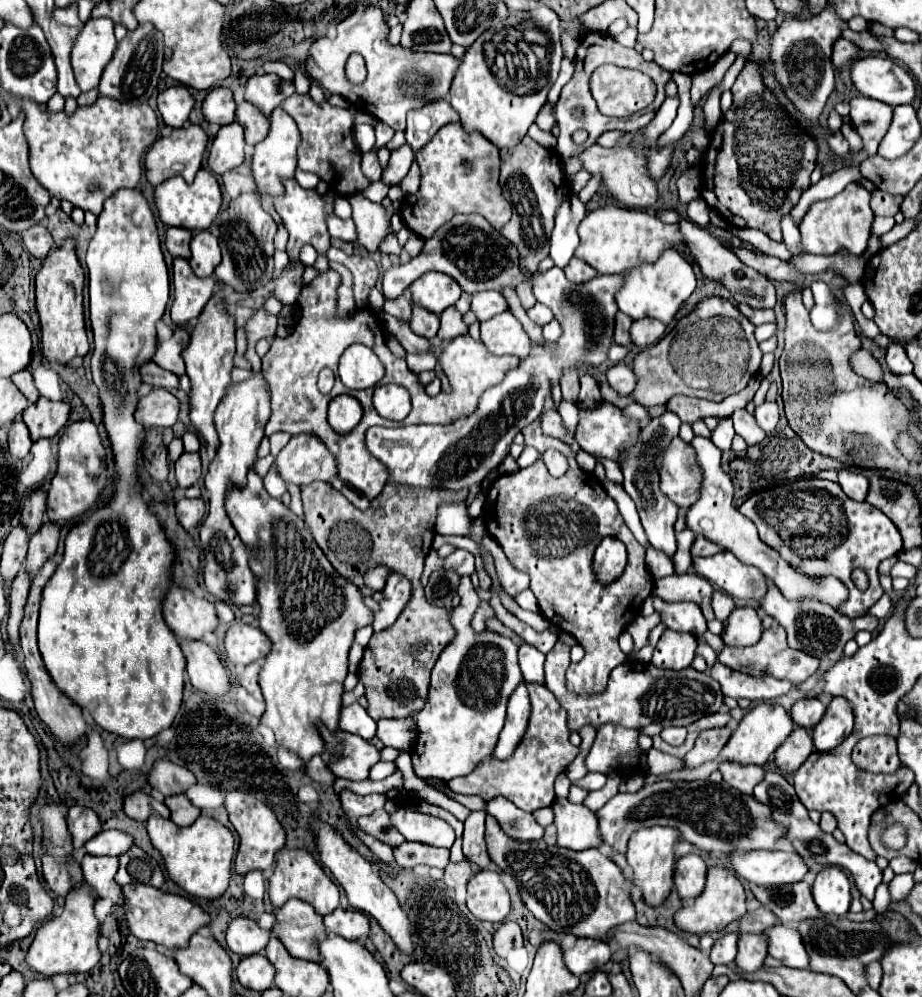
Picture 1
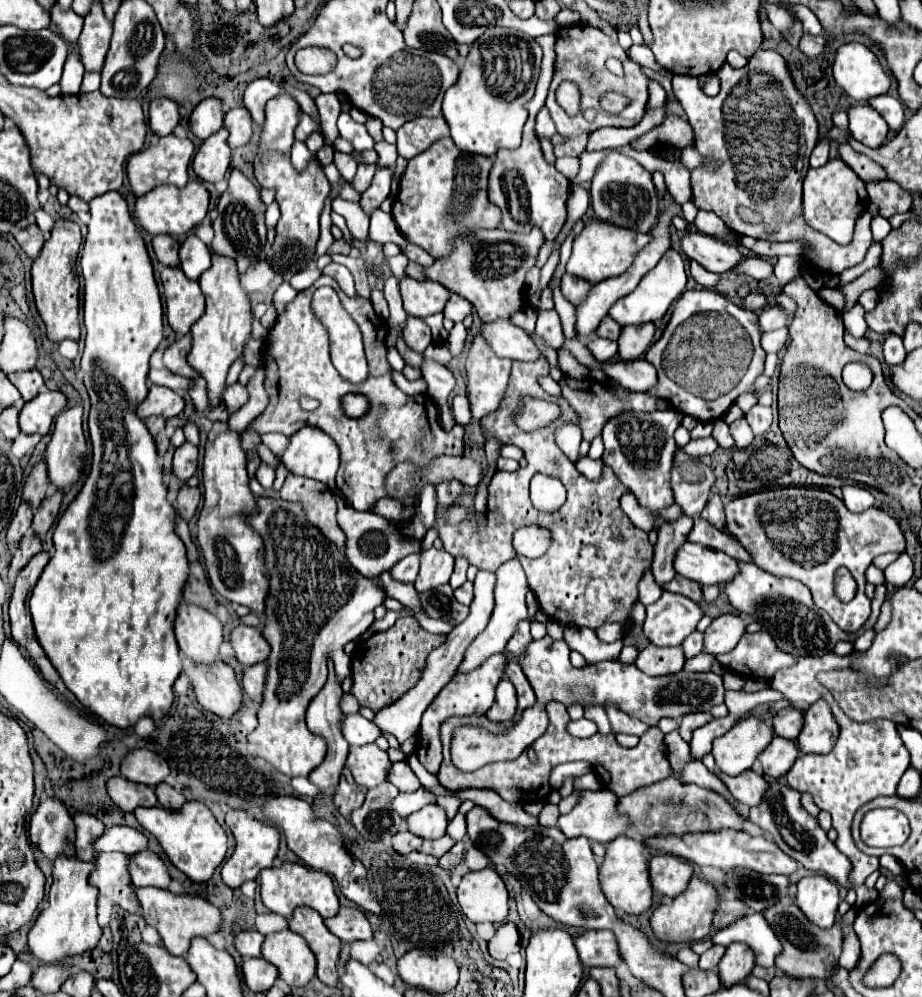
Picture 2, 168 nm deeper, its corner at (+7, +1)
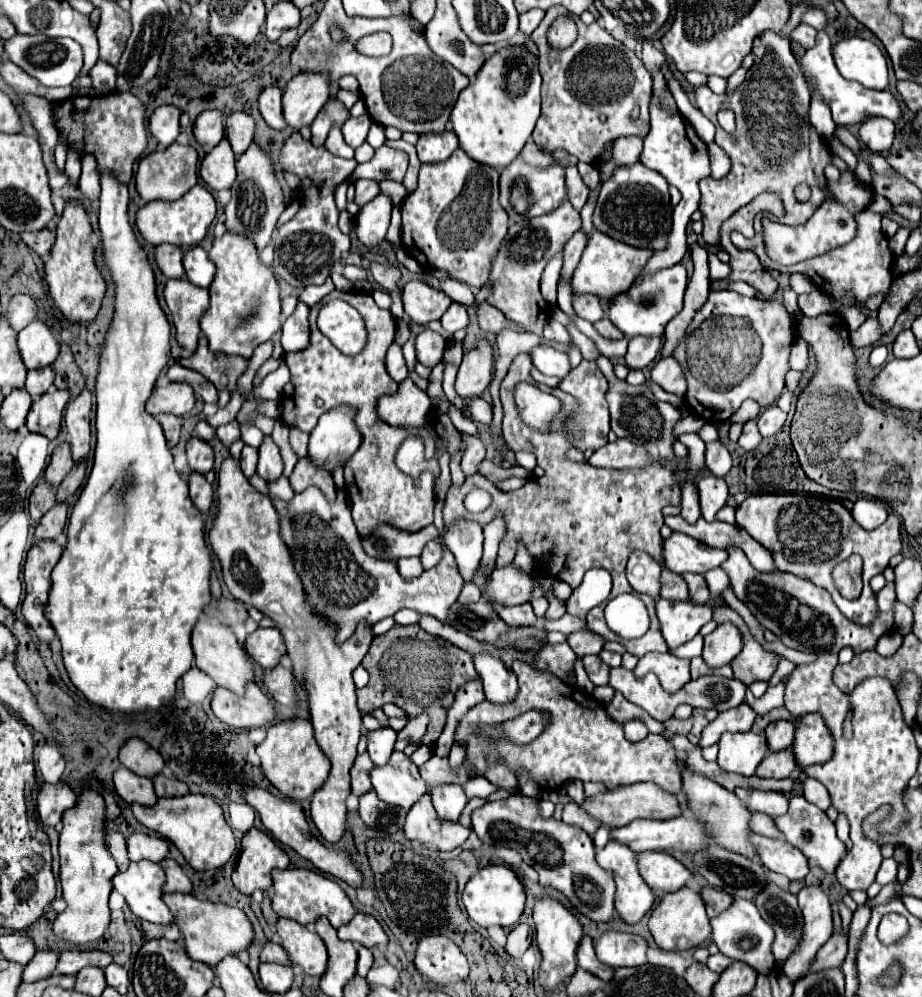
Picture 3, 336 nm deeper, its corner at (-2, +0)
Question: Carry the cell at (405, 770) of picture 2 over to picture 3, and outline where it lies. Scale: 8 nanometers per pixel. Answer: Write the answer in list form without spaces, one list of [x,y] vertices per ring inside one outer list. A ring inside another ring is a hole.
[[[433,755],[425,765],[419,767],[419,775],[427,783],[429,791],[431,791],[431,787],[437,787],[439,783],[457,783],[457,785],[463,785],[469,779],[465,765],[461,765],[461,769],[457,771],[457,775],[453,775],[449,771],[447,759],[441,759],[437,755]]]

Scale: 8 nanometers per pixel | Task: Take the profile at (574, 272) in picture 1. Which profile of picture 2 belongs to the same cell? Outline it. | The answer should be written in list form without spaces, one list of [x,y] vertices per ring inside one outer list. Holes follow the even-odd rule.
[[[564,274],[564,276],[562,276],[560,290],[562,290],[564,298],[566,298],[570,304],[574,304],[574,306],[578,306],[578,304],[588,296],[590,288],[592,288],[590,282],[586,284],[586,282],[582,282],[580,278],[574,278],[574,276],[570,276],[570,274]]]

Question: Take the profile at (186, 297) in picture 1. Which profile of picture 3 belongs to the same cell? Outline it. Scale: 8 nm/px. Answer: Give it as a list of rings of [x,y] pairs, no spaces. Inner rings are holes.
[[[169,279],[165,285],[165,301],[173,315],[179,345],[193,353],[201,333],[201,315],[205,315],[209,307],[209,291],[187,279]]]

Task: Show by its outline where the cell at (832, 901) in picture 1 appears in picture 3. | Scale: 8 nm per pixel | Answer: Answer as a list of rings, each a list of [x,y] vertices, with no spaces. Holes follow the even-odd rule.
[[[805,885],[799,891],[799,909],[803,913],[803,939],[797,951],[785,963],[777,961],[777,967],[793,981],[809,971],[815,953],[833,935],[833,909],[829,895],[817,885]]]

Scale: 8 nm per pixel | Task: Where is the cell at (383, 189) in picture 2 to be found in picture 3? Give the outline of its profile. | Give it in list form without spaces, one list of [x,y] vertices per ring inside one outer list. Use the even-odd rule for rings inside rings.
[[[379,193],[373,201],[363,205],[355,217],[355,233],[365,247],[377,247],[387,233],[389,219],[391,219],[391,197]]]

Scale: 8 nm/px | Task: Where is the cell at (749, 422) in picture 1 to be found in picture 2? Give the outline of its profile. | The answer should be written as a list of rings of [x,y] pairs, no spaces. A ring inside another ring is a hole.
[[[744,418],[734,420],[734,422],[730,424],[730,434],[732,434],[732,438],[736,440],[736,446],[738,446],[738,448],[746,448],[746,446],[750,446],[750,442],[754,440],[754,434],[752,434],[752,430],[750,430],[750,426],[748,426],[748,422],[746,422]]]

